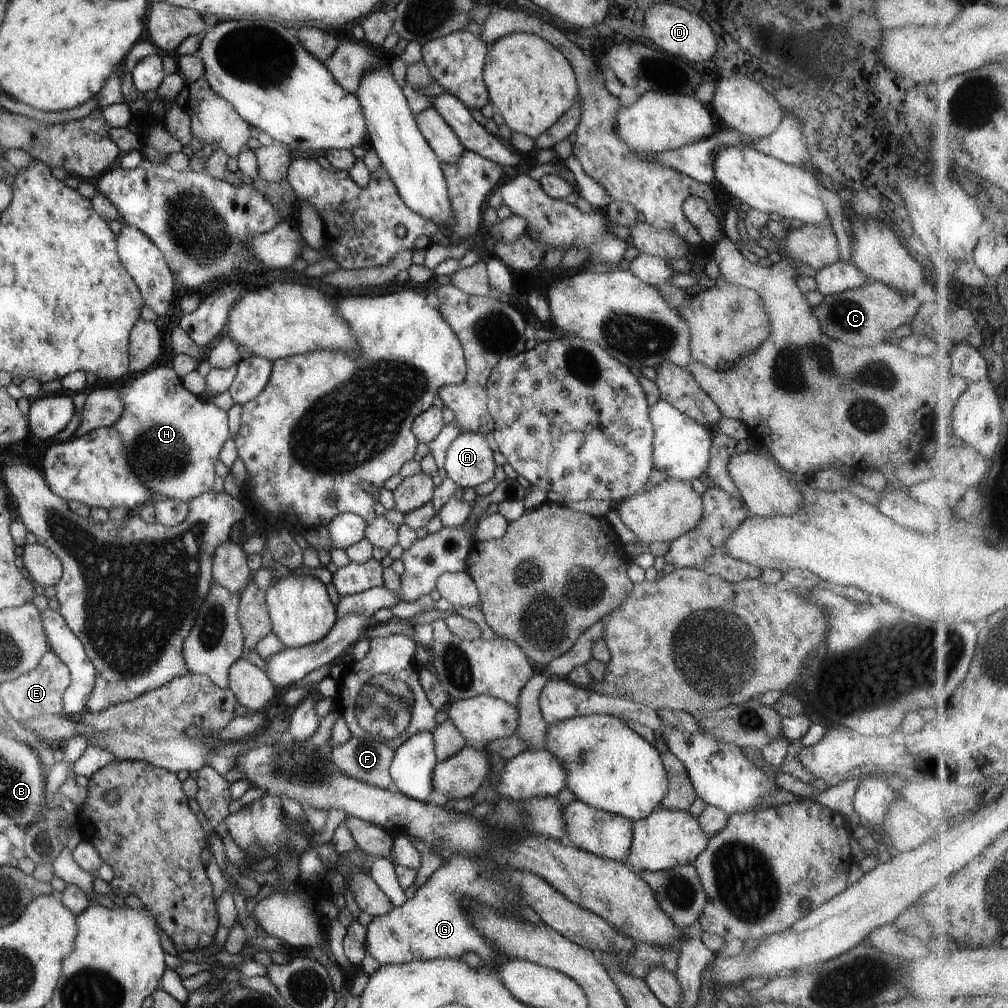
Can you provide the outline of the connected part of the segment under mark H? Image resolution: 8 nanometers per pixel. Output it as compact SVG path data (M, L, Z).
M157 366L143 372L141 376L123 384L116 391L119 400L123 402L123 412L112 426L123 442L123 450L127 450L126 458L131 470L135 470L139 482L143 482L143 486L151 490L152 499L169 498L187 503L191 498L211 490L216 477L214 466L219 450L223 442L230 438L226 411L217 408L213 403L209 404L204 397L185 390L175 371L165 366Z

